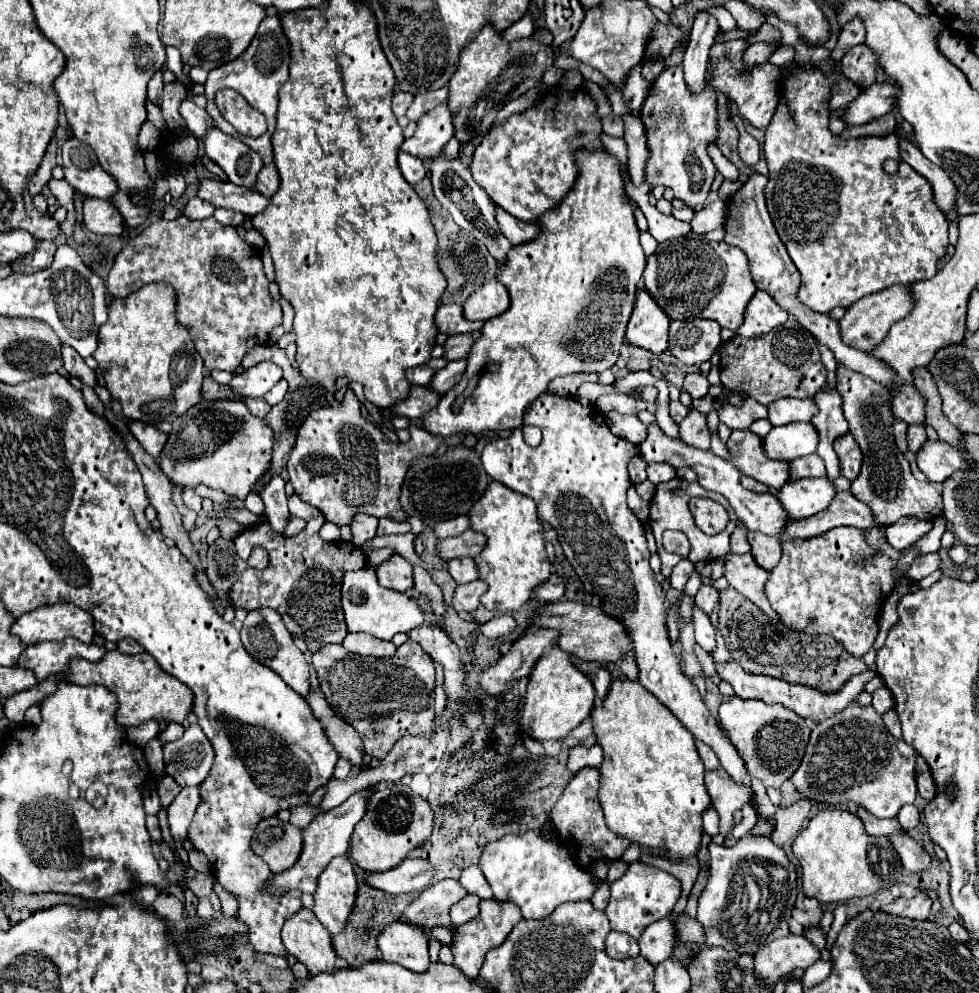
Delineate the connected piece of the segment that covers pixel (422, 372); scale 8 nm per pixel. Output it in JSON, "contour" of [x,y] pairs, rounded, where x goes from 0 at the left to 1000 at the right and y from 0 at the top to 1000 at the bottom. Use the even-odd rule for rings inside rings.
{"contour":[[[450,360],[450,362],[440,362],[438,366],[434,366],[430,370],[422,370],[422,372],[418,372],[418,384],[424,386],[424,388],[438,388],[440,382],[442,382],[442,378],[448,372],[453,372],[457,366],[459,364],[455,360]]]}

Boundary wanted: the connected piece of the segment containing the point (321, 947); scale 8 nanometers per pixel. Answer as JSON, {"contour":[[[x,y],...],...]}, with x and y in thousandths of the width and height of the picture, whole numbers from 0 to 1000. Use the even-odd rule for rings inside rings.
{"contour":[[[307,915],[301,925],[295,925],[287,944],[293,958],[316,976],[316,982],[344,978],[344,960],[340,956],[338,942],[318,915]]]}

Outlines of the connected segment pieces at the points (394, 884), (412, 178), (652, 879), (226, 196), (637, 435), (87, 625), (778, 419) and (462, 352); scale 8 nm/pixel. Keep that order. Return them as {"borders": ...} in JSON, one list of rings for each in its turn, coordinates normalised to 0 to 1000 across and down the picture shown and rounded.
{"borders":[[[[422,863],[414,865],[410,873],[403,873],[401,877],[393,879],[375,879],[375,889],[381,889],[381,893],[408,901],[418,897],[432,897],[444,883],[444,875],[436,865]]],[[[408,154],[408,170],[410,170],[412,178],[416,180],[416,184],[420,184],[420,186],[428,184],[436,176],[434,164],[418,154]]],[[[649,867],[642,871],[642,875],[638,877],[638,881],[634,885],[624,889],[624,905],[618,915],[618,921],[622,923],[626,938],[640,940],[647,946],[653,946],[655,940],[665,930],[679,925],[687,917],[694,901],[696,901],[694,885],[689,885],[685,879],[681,879],[673,873]]],[[[207,180],[203,182],[203,192],[201,198],[220,206],[220,208],[230,208],[230,210],[240,210],[246,212],[252,219],[258,219],[273,210],[277,204],[275,198],[267,196],[265,192],[242,188],[232,182],[222,182],[222,180]]],[[[622,414],[618,416],[618,426],[622,428],[626,438],[640,442],[647,448],[655,448],[659,444],[661,434],[651,418],[634,418],[630,414]]],[[[73,607],[46,609],[38,615],[26,617],[13,627],[11,635],[26,650],[62,646],[66,641],[77,641],[85,648],[93,648],[97,639],[95,621],[91,615],[85,615]]],[[[802,400],[785,408],[785,424],[790,428],[804,428],[810,424],[828,424],[835,418],[835,408],[830,402],[810,402]]],[[[471,335],[471,337],[461,337],[457,343],[455,343],[455,360],[459,364],[465,364],[465,362],[475,362],[481,353],[481,347],[483,347],[483,339],[481,335]]]]}

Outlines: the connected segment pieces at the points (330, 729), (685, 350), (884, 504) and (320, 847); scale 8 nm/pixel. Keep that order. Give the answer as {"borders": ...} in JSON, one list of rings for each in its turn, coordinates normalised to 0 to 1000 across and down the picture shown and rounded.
{"borders":[[[[318,696],[314,708],[318,710],[320,720],[330,730],[330,734],[332,734],[336,746],[340,748],[342,756],[346,758],[346,762],[354,764],[359,770],[363,770],[367,774],[373,774],[375,772],[371,768],[373,754],[371,754],[371,748],[369,748],[365,736],[361,736],[359,730],[354,730],[350,724],[346,724],[340,718],[340,714],[334,710],[334,706],[332,706],[328,696]]],[[[724,321],[685,323],[683,353],[702,368],[724,364],[736,347],[736,327]]],[[[855,368],[853,392],[861,400],[861,416],[863,416],[863,422],[867,424],[867,436],[873,440],[873,444],[877,446],[877,450],[882,454],[882,470],[879,470],[879,476],[875,478],[875,482],[869,486],[869,496],[890,511],[898,529],[910,529],[916,523],[926,521],[926,519],[939,521],[939,523],[945,523],[945,525],[953,525],[955,521],[959,521],[963,517],[961,494],[955,488],[951,488],[949,484],[937,484],[933,480],[931,472],[928,472],[928,464],[922,460],[922,456],[914,448],[912,416],[908,414],[910,412],[908,410],[910,408],[908,394],[902,388],[894,386],[892,382],[888,382],[888,380],[875,376],[875,374],[869,374],[863,368]]],[[[365,797],[365,801],[359,801],[352,809],[346,813],[340,813],[332,819],[326,819],[316,833],[312,833],[312,855],[307,857],[307,865],[297,873],[297,877],[283,879],[277,885],[277,891],[273,893],[275,899],[279,901],[289,901],[295,895],[307,895],[309,899],[322,899],[324,895],[324,885],[328,877],[336,871],[336,867],[344,861],[352,861],[356,855],[356,843],[361,841],[363,829],[373,821],[373,811],[375,811],[375,801],[377,797]]]]}

